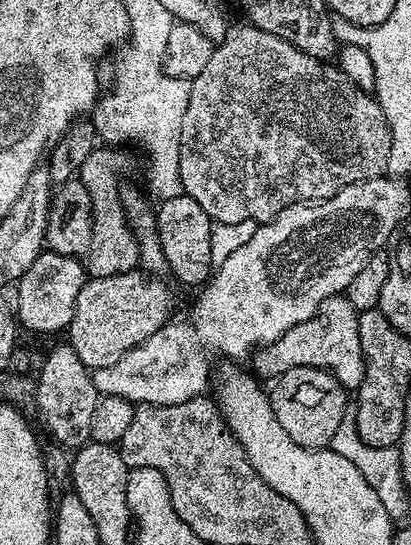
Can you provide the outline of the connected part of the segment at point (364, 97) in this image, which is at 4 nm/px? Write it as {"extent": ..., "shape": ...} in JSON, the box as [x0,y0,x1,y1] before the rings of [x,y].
{"extent":[177,25,390,224],"shape":[[[249,25],[235,26],[225,39],[215,46],[212,57],[208,57],[208,65],[190,83],[190,93],[185,96],[186,111],[182,115],[182,132],[180,133],[180,173],[177,182],[182,182],[181,190],[214,223],[235,223],[251,219],[256,224],[271,223],[284,209],[296,203],[313,203],[331,199],[340,193],[342,187],[359,183],[365,179],[377,179],[386,171],[386,162],[390,156],[390,126],[373,94],[360,90],[338,66],[331,62],[308,57],[296,45],[276,37],[272,33],[264,33],[264,29]]]}

